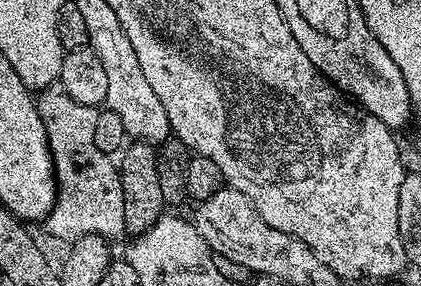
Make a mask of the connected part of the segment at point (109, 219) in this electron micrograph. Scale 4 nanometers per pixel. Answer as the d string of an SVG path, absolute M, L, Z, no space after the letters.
M60 85L47 87L37 96L36 102L54 158L54 178L58 181L58 200L44 220L47 233L54 239L63 239L66 245L85 235L101 235L107 241L114 241L126 229L124 189L115 160L96 149L95 126L99 108L72 101Z

